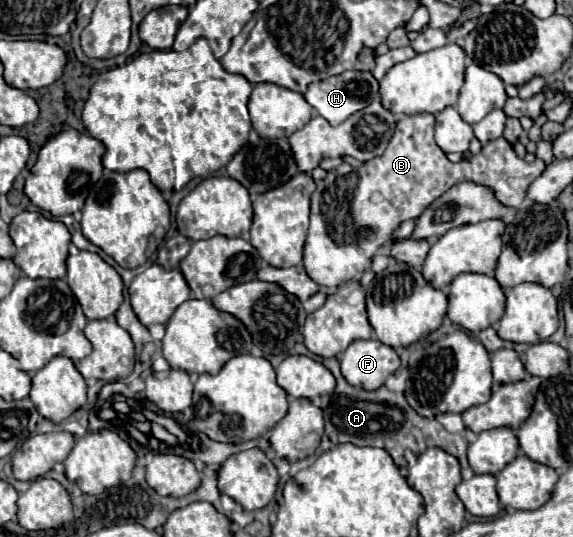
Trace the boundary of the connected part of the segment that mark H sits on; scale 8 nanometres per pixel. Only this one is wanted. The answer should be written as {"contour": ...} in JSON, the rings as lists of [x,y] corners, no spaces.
{"contour":[[[347,70],[347,72],[341,72],[339,76],[329,76],[325,80],[311,82],[303,96],[329,124],[337,126],[343,120],[347,120],[351,114],[363,110],[367,104],[371,104],[379,96],[379,82],[373,78],[371,72]]]}

